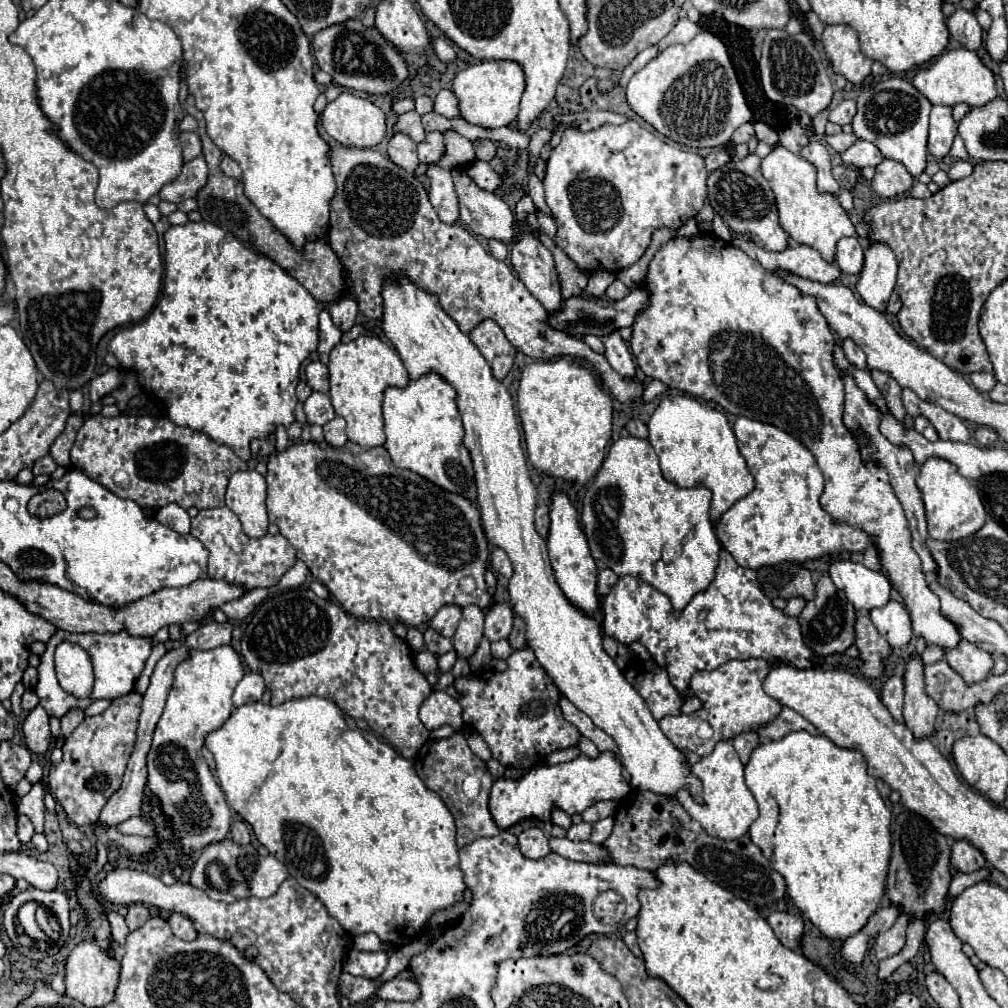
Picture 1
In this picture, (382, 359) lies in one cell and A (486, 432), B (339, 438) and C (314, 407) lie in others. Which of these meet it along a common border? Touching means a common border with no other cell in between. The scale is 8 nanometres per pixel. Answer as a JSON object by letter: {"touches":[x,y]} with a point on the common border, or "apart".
{"A":{"touches":[398,354]},"B":{"touches":[345,425]},"C":{"touches":[331,404]}}

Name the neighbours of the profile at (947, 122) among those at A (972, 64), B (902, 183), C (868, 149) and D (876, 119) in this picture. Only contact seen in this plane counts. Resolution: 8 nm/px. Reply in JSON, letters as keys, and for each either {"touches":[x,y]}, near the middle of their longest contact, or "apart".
{"A":{"touches":[942,104]},"B":"apart","C":"apart","D":{"touches":[927,130]}}

